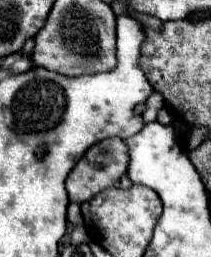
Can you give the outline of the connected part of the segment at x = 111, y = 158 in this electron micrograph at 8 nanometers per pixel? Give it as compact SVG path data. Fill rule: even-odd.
M108 138L92 146L66 180L70 202L86 202L96 192L114 186L128 168L128 152L122 138Z

